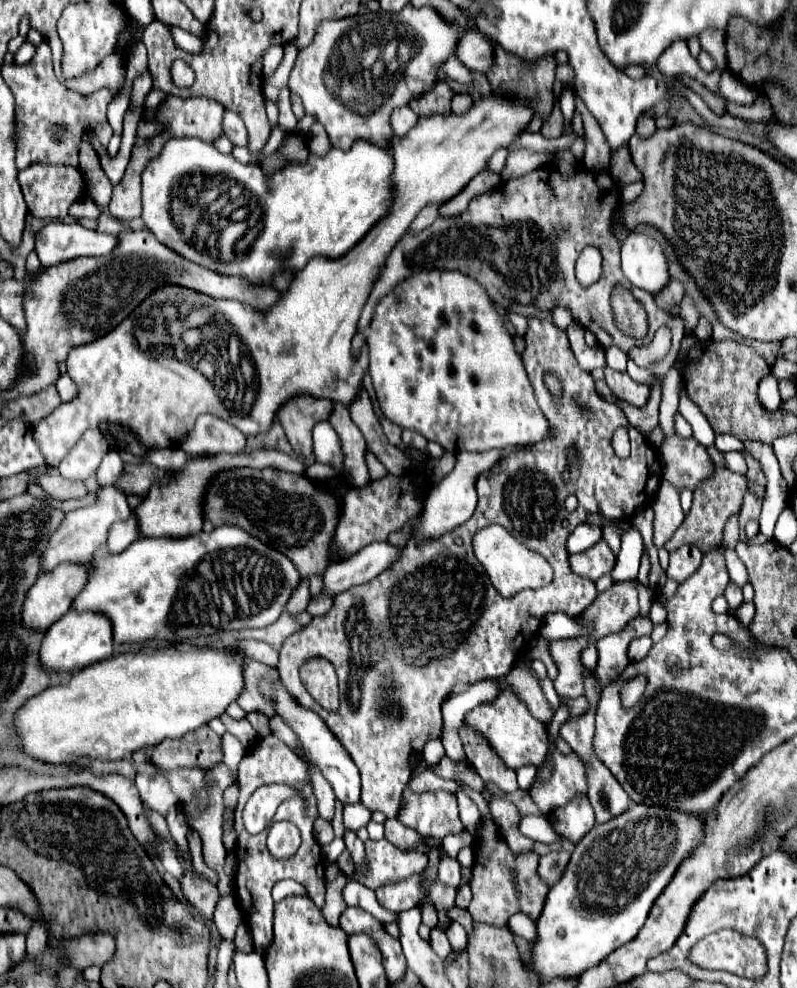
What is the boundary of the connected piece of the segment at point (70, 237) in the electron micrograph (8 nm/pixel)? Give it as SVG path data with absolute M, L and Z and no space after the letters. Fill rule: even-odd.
M46 223L34 239L38 259L44 267L82 255L112 253L118 247L116 235L96 233L78 223Z

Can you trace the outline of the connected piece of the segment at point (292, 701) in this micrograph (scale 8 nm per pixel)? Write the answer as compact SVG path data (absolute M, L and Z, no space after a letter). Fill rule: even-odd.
M278 677L278 685L274 685L274 689L270 689L270 697L274 697L274 705L278 705L276 715L282 717L282 721L294 731L302 755L326 777L326 781L332 785L332 789L336 793L336 799L342 801L344 805L360 801L360 773L358 773L358 767L354 765L354 761L346 753L340 739L322 721L322 717L316 711L312 711L308 707L302 707L296 701L296 697L286 689L286 685L282 683L280 677Z

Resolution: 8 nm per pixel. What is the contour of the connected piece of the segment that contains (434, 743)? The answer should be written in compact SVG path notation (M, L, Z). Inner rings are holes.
M430 739L430 741L426 741L424 747L422 747L422 755L424 755L428 767L432 767L432 763L436 763L438 755L442 755L442 753L444 753L444 747L442 747L440 739Z

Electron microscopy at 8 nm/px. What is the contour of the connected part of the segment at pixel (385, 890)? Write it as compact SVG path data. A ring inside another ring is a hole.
M424 873L412 875L412 877L408 877L406 881L400 881L400 883L396 883L396 885L386 885L386 887L376 889L376 895L378 895L380 905L384 905L388 911L394 911L394 913L398 913L398 911L408 911L408 909L416 907L418 901L420 901L420 897L422 897L422 891L420 891L420 885L418 885L418 881L420 881L422 875L424 875Z

